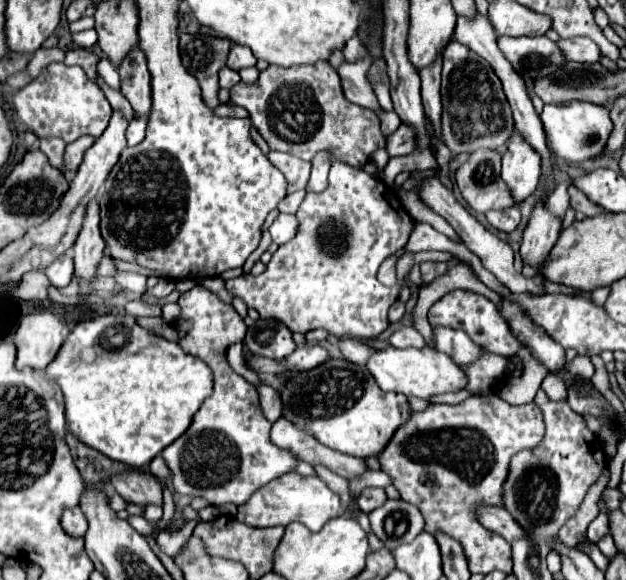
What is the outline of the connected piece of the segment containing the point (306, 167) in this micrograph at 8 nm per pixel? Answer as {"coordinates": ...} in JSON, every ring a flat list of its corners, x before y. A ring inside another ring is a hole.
{"coordinates":[[270,152,268,158,286,176,286,180,288,180,286,192,288,194,306,188,308,176,310,176,310,162,304,162,296,156,290,156,290,154,284,154,284,152]]}

